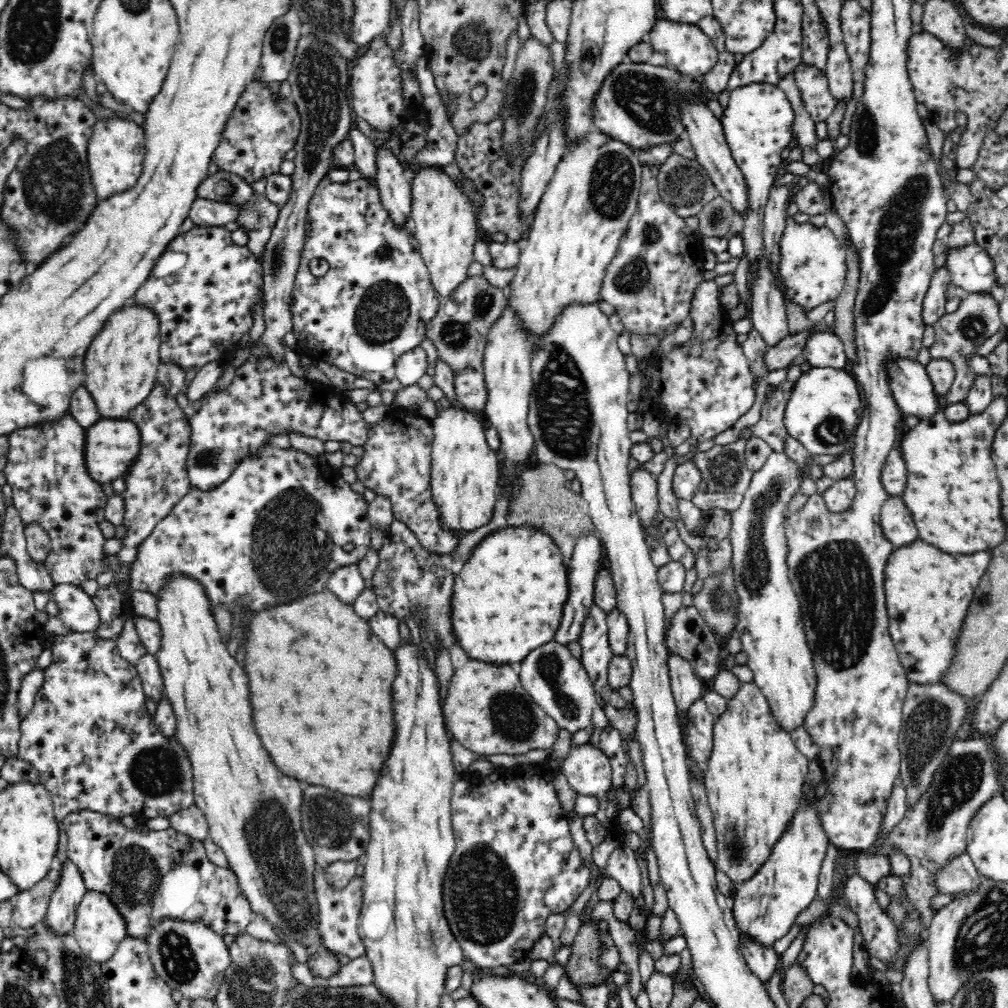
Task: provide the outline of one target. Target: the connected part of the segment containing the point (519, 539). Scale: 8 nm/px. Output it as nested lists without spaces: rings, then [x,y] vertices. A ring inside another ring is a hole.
[[[530,522],[500,528],[473,548],[466,566],[456,575],[456,594],[452,594],[456,636],[472,658],[520,662],[530,650],[554,638],[570,594],[562,554],[556,539]]]

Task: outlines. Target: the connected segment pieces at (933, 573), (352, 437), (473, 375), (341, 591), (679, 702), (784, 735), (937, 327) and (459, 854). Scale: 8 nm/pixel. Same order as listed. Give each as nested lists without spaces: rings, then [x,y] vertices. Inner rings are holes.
[[[922,540],[897,547],[890,556],[884,572],[889,634],[893,638],[910,683],[936,685],[942,683],[944,676],[948,674],[958,652],[958,640],[966,620],[964,612],[968,612],[974,590],[978,588],[980,578],[986,572],[991,558],[991,552],[980,552],[972,556],[950,556]]]
[[[264,356],[262,364],[255,364],[256,361],[258,360],[255,360],[254,357],[253,359],[250,358],[250,360],[241,365],[237,365],[235,378],[225,390],[218,391],[218,389],[214,389],[196,401],[186,400],[186,396],[184,396],[184,394],[178,394],[178,396],[176,396],[176,402],[180,405],[180,408],[187,416],[187,422],[189,423],[190,428],[190,444],[187,464],[188,478],[190,479],[192,488],[212,490],[212,488],[220,486],[220,483],[224,482],[232,474],[232,471],[236,468],[236,466],[240,464],[241,458],[253,453],[258,445],[270,442],[270,438],[272,438],[274,434],[286,434],[288,429],[294,429],[294,431],[304,433],[310,437],[318,437],[324,442],[327,440],[336,440],[338,442],[350,443],[352,446],[363,446],[363,444],[366,444],[366,441],[368,440],[368,424],[364,421],[362,412],[358,412],[356,410],[355,404],[350,401],[350,398],[348,398],[345,392],[332,391],[331,389],[323,388],[315,381],[302,380],[301,378],[292,376],[290,367],[288,367],[286,362],[272,362],[269,360],[268,356]]]
[[[466,368],[464,372],[454,375],[454,382],[456,405],[483,416],[486,402],[488,402],[488,389],[486,389],[483,371],[476,372],[473,368]]]
[[[357,564],[336,569],[326,584],[326,589],[348,605],[353,605],[356,598],[362,594],[362,590],[366,588],[366,581]]]
[[[672,651],[668,652],[667,667],[673,697],[678,709],[678,718],[680,724],[682,724],[683,714],[687,706],[690,706],[690,703],[694,702],[694,699],[702,697],[700,695],[702,681],[698,679],[690,661],[687,661],[686,657],[682,657]]]
[[[753,680],[752,682],[740,683],[739,687],[736,689],[736,694],[733,694],[727,699],[726,710],[717,716],[713,726],[713,749],[707,761],[707,765],[704,766],[705,771],[703,772],[702,779],[706,785],[710,809],[712,809],[713,825],[717,840],[717,855],[714,862],[715,868],[716,870],[720,869],[722,872],[725,872],[733,880],[734,884],[738,884],[748,880],[752,875],[756,874],[756,871],[764,864],[765,858],[769,855],[769,850],[772,848],[772,845],[777,841],[777,838],[785,829],[787,822],[791,819],[797,807],[797,802],[801,797],[801,790],[806,780],[806,775],[808,774],[810,760],[800,752],[794,739],[792,739],[792,735],[780,725],[780,722],[776,721],[776,717],[774,717],[774,713],[772,713],[768,699]]]
[[[969,294],[966,299],[961,300],[954,312],[942,315],[932,326],[935,338],[934,344],[929,346],[931,357],[934,360],[951,362],[956,371],[954,382],[948,394],[942,397],[941,403],[943,405],[960,404],[960,402],[965,402],[976,378],[980,375],[970,368],[970,358],[976,356],[980,346],[984,346],[984,341],[996,334],[1002,326],[998,298],[990,295]]]
[[[543,763],[504,768],[501,771],[496,769],[487,776],[469,772],[461,775],[453,787],[451,817],[456,839],[456,850],[452,856],[450,866],[448,866],[447,874],[444,876],[444,914],[449,920],[452,933],[462,947],[464,961],[471,962],[472,967],[478,971],[484,968],[510,967],[516,962],[524,960],[546,930],[548,916],[566,910],[592,884],[592,878],[594,878],[592,868],[588,868],[584,864],[578,846],[574,843],[572,832],[570,832],[570,822],[568,822],[568,813],[561,809],[562,806],[560,800],[558,800],[558,794],[554,786],[554,776],[554,770]]]

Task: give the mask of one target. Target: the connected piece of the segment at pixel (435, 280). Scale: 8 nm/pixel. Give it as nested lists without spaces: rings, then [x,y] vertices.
[[[422,168],[411,179],[413,236],[420,243],[420,254],[428,267],[431,283],[440,298],[451,296],[468,278],[468,268],[474,262],[474,244],[478,242],[477,211],[468,196],[453,184],[453,180],[437,168]]]

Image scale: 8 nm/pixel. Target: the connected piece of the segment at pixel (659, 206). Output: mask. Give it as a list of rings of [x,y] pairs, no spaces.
[[[644,163],[641,165],[641,187],[636,212],[629,220],[626,232],[622,235],[618,250],[608,265],[601,289],[601,299],[608,301],[622,319],[625,332],[656,336],[660,330],[666,330],[672,324],[680,324],[692,308],[700,282],[704,282],[704,246],[702,236],[686,225],[685,218],[670,210],[663,201],[657,185],[659,168]]]

